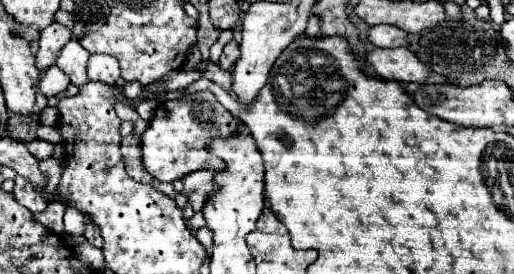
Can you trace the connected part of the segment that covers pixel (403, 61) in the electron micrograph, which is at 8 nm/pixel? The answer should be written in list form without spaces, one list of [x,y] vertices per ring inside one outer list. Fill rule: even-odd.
[[[394,48],[394,50],[372,50],[366,56],[368,64],[374,66],[374,72],[384,80],[398,80],[398,82],[418,82],[418,84],[447,83],[436,72],[430,72],[428,66],[408,48]]]

